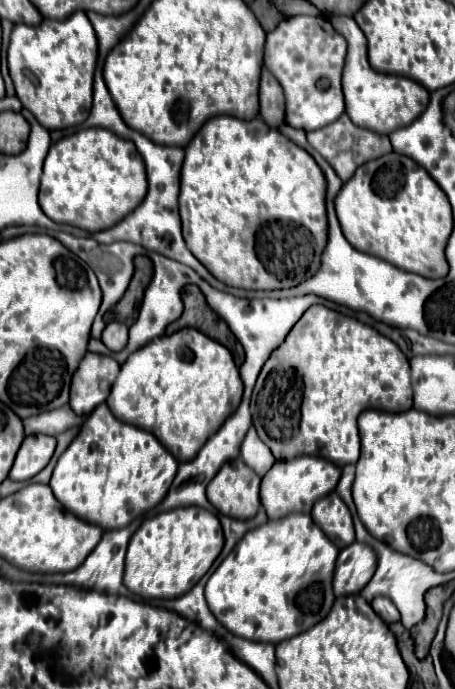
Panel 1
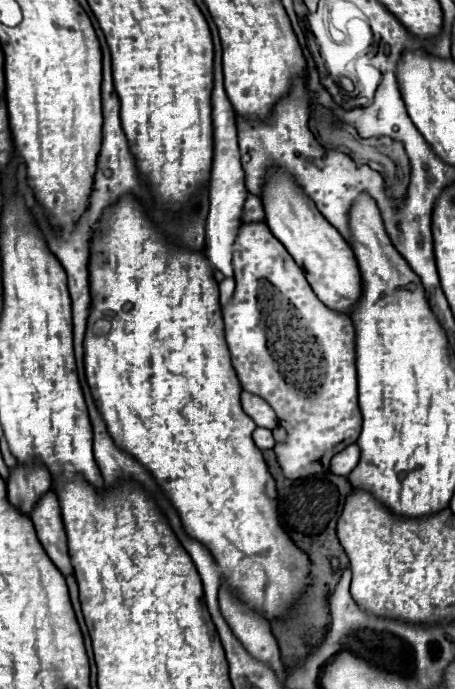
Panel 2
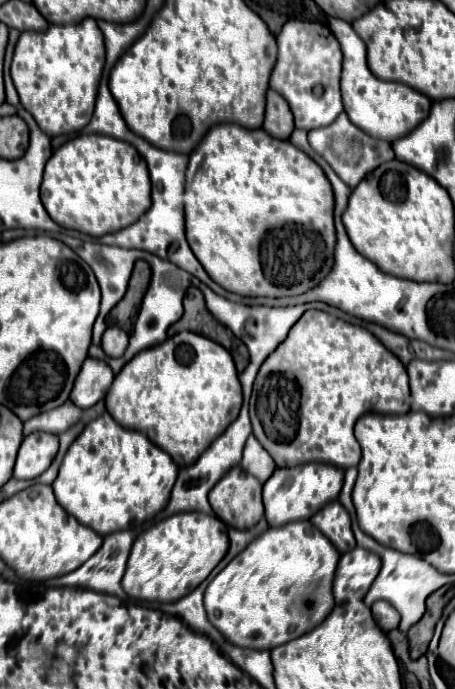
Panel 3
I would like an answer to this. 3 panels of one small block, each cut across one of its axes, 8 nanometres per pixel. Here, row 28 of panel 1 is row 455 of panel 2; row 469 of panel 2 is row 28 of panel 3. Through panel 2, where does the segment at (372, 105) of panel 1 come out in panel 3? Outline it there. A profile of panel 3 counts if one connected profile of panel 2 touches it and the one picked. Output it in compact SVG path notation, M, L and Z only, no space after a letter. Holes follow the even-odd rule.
M328 16L328 26L344 52L342 102L350 122L356 124L360 130L364 130L366 134L372 134L374 138L384 138L388 142L398 140L400 136L408 134L408 130L414 130L428 116L432 100L402 82L386 82L376 78L366 64L366 44L356 34L350 22Z

